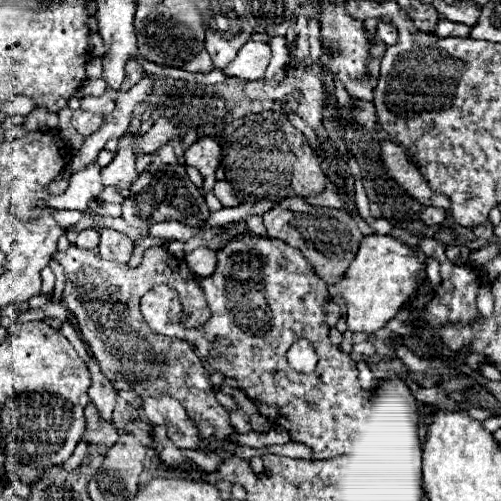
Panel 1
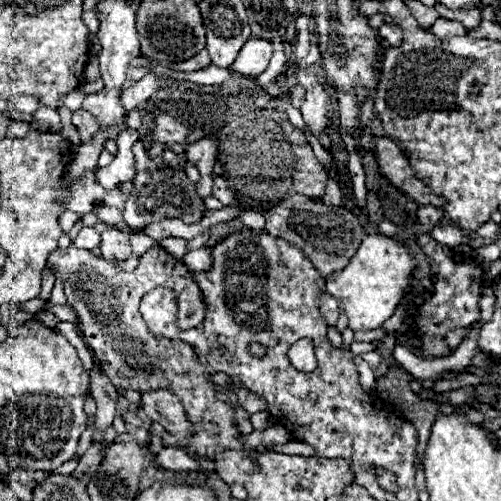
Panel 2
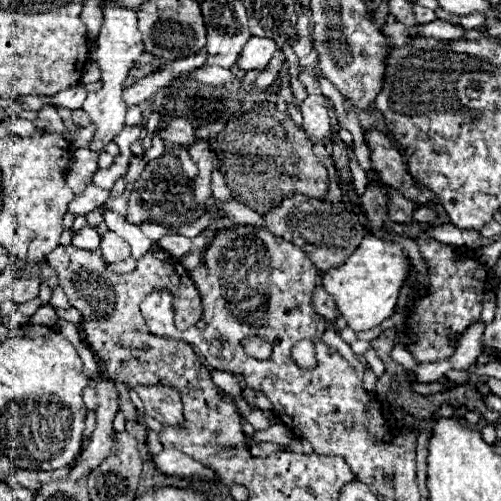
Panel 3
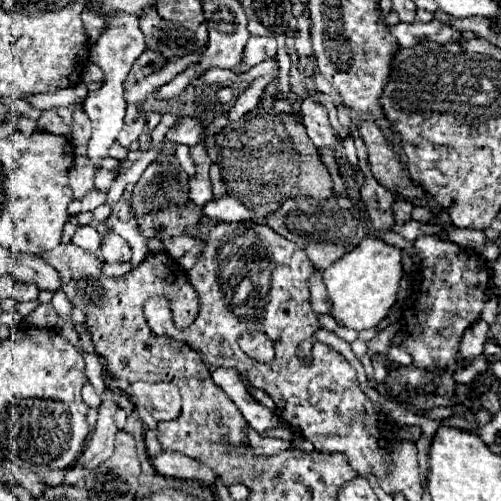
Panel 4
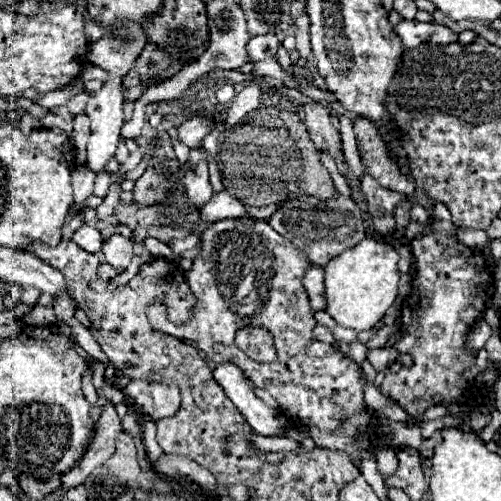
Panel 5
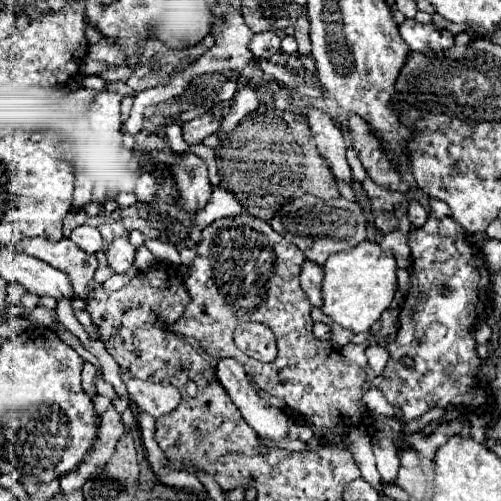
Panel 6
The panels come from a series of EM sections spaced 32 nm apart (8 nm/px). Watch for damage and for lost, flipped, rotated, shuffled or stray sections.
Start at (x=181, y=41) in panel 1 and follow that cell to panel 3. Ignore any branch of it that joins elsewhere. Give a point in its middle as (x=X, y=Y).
(x=172, y=26)

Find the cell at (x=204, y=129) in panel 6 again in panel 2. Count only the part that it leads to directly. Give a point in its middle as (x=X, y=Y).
(x=169, y=131)

